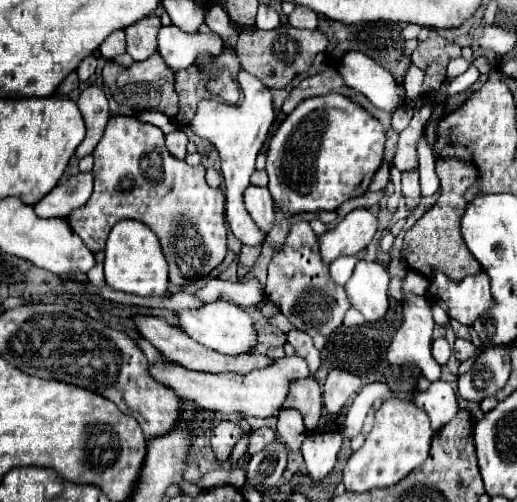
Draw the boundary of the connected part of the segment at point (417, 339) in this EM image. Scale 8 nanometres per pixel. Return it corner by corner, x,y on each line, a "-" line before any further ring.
404,295
404,321
402,321
400,329
396,331
396,335
388,347
388,361
392,365
414,365
424,373
426,379
438,381
440,379
440,365
434,361
434,357
430,353
432,329
434,329
434,319
432,319
430,301
426,297

